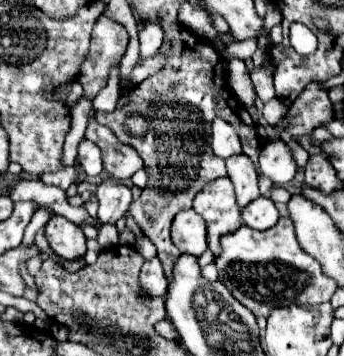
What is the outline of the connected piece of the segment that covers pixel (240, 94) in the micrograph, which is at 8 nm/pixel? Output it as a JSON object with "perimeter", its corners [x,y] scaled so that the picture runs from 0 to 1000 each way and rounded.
{"perimeter":[[[660,163],[660,225],[683,264],[683,281],[718,309],[735,303],[741,281],[747,281],[747,258],[741,258],[741,242],[724,219],[724,202],[718,202],[718,185],[706,169]]]}

